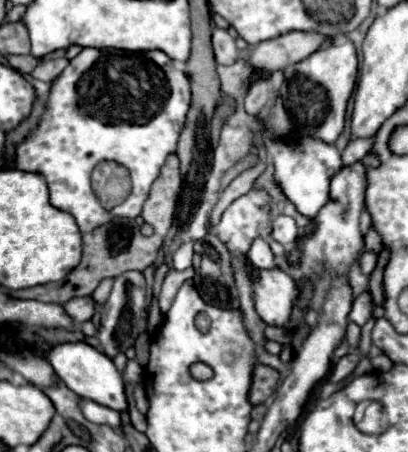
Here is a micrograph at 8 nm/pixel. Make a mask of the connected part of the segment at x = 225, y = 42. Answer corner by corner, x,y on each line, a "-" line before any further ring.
214,28
214,34
212,34
212,42
214,42
214,54
216,54
216,62
218,64
234,64
236,58
238,58
238,48
234,44
234,38
226,32
226,30
220,30
220,28

